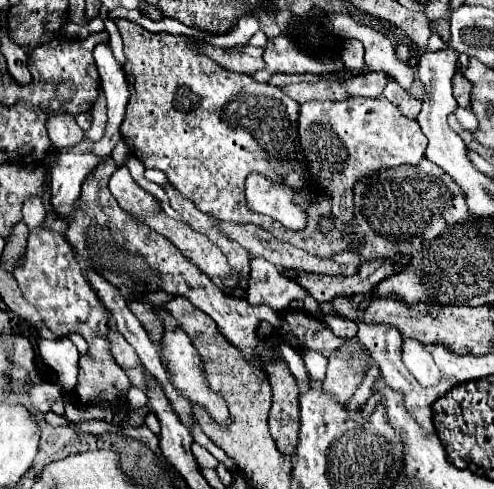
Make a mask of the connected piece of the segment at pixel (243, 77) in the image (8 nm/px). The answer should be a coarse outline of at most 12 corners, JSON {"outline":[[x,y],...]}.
{"outline":[[115,20],[145,168],[319,258],[337,232],[245,208],[245,176],[309,182],[299,102],[201,40]]}

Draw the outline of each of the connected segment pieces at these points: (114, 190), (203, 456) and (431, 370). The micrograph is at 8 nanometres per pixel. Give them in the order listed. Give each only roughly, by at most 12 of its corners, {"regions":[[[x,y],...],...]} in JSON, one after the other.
{"regions":[[[125,164],[109,190],[125,212],[153,216],[159,202],[137,186]],[[201,445],[191,450],[201,469],[214,469],[218,460]],[[403,336],[401,360],[425,386],[437,384],[439,368],[415,338]]]}

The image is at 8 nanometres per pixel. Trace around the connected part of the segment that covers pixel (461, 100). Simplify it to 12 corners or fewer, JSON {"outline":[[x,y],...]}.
{"outline":[[461,74],[453,76],[453,96],[461,108],[471,108],[473,84]]}

